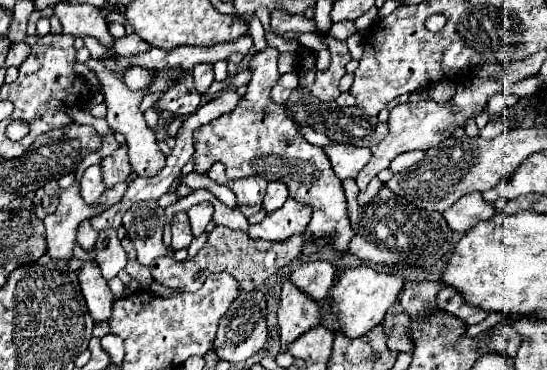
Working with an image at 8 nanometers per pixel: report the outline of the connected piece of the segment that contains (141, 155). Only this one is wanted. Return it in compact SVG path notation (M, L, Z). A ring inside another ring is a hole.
M119 55L89 57L85 65L87 65L89 71L93 71L95 77L99 79L101 91L103 91L103 95L105 95L105 105L107 105L107 115L105 115L105 119L107 119L109 127L111 127L113 131L123 133L125 139L127 139L129 159L131 159L131 167L133 167L133 171L135 171L137 175L141 175L141 177L153 177L153 175L157 175L157 173L165 167L165 155L159 151L159 147L157 147L157 139L155 139L155 133L147 127L145 117L143 117L141 109L139 109L143 97L145 97L147 91L149 91L149 85L145 85L145 87L139 89L139 91L131 91L131 89L123 83L121 73L133 69L133 65L125 65L125 57L119 57ZM103 59L115 59L115 61L117 61L117 69L115 69L115 71L109 71L107 67L103 67Z

